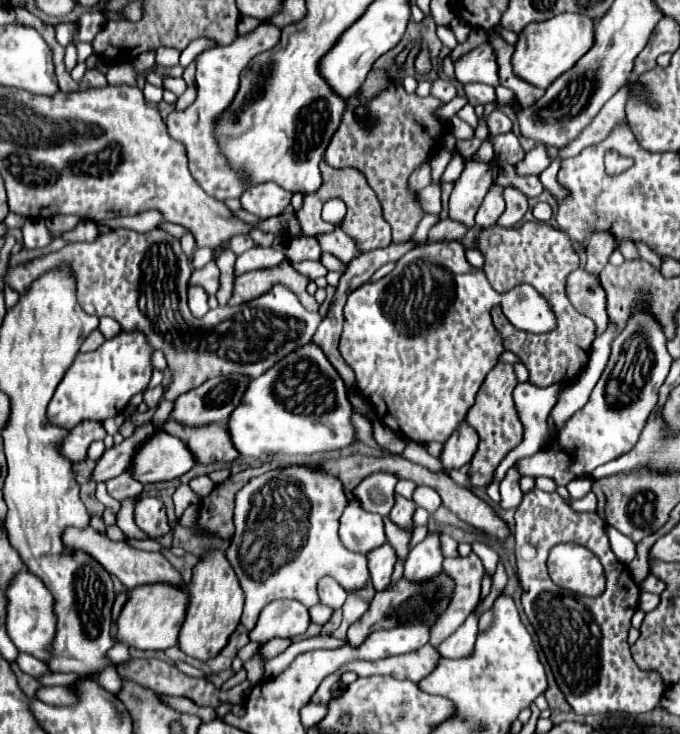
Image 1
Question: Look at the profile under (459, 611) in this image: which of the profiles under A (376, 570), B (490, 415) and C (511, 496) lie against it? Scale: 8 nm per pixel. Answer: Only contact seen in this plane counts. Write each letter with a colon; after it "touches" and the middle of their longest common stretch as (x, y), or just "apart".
A: apart
B: apart
C: apart

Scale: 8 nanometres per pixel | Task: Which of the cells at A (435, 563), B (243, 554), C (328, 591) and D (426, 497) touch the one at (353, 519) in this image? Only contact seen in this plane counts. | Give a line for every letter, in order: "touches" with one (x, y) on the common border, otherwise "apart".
A: apart
B: touches (340, 538)
C: apart
D: apart

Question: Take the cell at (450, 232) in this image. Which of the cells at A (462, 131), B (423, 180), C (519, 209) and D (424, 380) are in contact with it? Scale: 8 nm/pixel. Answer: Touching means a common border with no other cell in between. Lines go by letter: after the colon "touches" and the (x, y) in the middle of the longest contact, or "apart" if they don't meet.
A: apart
B: apart
C: apart
D: touches (444, 240)

